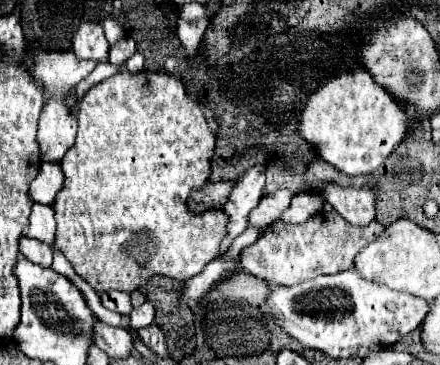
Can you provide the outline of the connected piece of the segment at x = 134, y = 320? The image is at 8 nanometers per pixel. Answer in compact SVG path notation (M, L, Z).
M145 302L143 306L133 308L133 312L129 314L129 328L135 332L141 330L147 324L153 324L153 316L155 316L155 308L149 302Z

